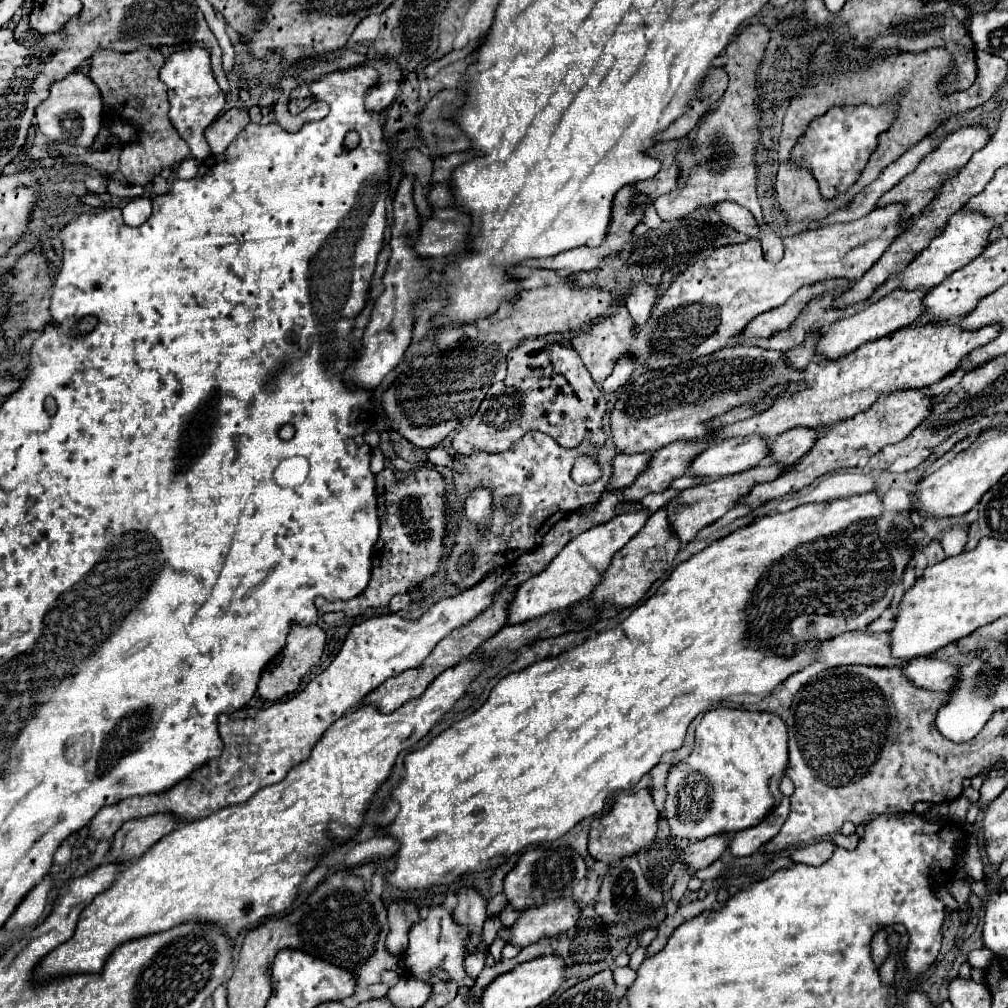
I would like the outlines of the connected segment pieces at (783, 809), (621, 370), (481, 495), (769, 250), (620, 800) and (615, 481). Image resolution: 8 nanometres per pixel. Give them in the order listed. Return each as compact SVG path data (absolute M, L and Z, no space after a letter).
M783 797L781 803L771 811L771 815L767 815L767 819L763 819L763 823L759 823L757 827L749 827L745 831L733 833L731 843L729 843L731 853L735 857L753 855L761 845L765 845L779 833L785 819L789 817L789 809L791 809L789 797Z
M623 357L623 359L615 365L613 373L603 381L601 389L603 389L605 393L615 393L617 389L621 389L621 387L631 379L633 373L635 373L635 359Z
M475 489L465 503L465 513L473 523L485 523L487 515L491 515L491 493L487 489Z
M761 231L763 235L761 235L761 247L763 247L763 253L765 253L765 259L767 261L773 261L773 263L777 263L777 261L781 261L781 257L783 257L783 245L781 245L781 239L773 233L773 231Z
M641 789L637 793L621 793L615 797L611 809L599 819L595 819L589 833L589 853L593 859L605 863L615 863L617 859L635 855L641 847L653 841L657 833L657 823L659 811L655 809L655 803L647 789Z
M619 453L613 461L613 479L609 483L611 489L623 489L633 483L633 479L647 467L649 455L639 453L639 455L623 455Z

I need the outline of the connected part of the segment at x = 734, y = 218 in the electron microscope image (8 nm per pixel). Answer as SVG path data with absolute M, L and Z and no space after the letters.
M721 201L713 209L717 211L717 215L721 217L721 221L727 227L731 227L731 229L735 229L739 233L745 233L749 237L759 237L759 227L757 227L755 217L751 215L749 209L737 205L733 201Z

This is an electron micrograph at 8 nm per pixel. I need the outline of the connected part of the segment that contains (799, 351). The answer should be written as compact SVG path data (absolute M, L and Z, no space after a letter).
M813 331L813 333L809 333L809 335L805 337L805 341L803 341L801 345L785 351L783 355L785 355L787 363L789 363L793 369L797 369L797 371L805 371L807 365L811 363L811 359L817 355L817 341L819 341L819 337L821 337L821 335Z

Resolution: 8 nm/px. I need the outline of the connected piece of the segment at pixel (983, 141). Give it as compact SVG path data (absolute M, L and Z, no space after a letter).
M983 125L965 127L965 129L959 129L959 131L951 133L945 141L939 143L939 147L937 147L933 153L929 153L929 155L919 163L919 167L917 167L913 173L909 173L899 185L895 185L891 191L887 191L887 193L881 197L879 205L903 203L903 205L905 205L905 219L923 213L925 207L927 207L927 203L931 203L929 199L935 199L935 195L939 193L941 185L943 185L947 179L955 177L955 175L967 165L967 161L971 159L971 155L973 155L975 151L979 151L983 145L987 145L989 139L991 139L991 133L989 133L989 129L983 127Z

